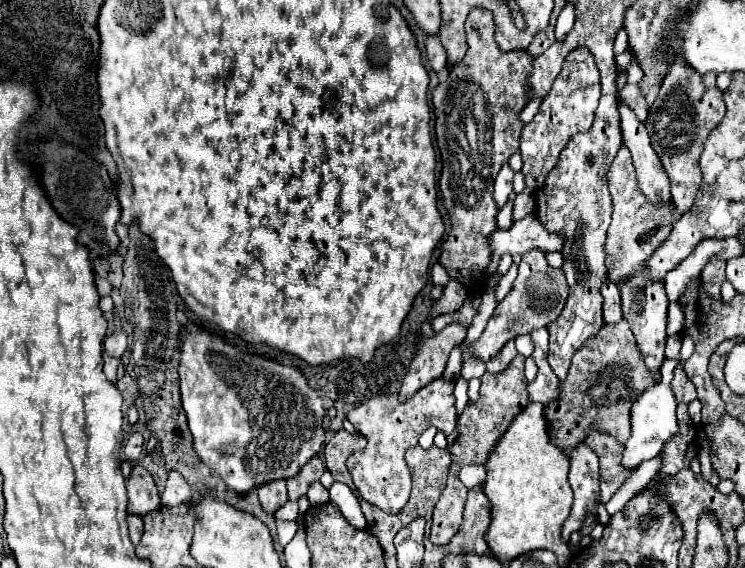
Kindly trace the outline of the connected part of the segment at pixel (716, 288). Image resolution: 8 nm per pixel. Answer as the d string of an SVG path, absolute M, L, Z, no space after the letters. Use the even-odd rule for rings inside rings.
M711 259L703 273L701 273L701 283L703 290L709 297L721 299L721 285L725 281L725 261L721 259Z

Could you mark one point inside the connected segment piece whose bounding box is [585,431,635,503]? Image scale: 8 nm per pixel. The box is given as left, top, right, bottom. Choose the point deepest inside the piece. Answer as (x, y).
(613, 473)

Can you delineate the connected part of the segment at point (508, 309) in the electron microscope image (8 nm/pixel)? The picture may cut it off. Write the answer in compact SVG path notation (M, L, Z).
M531 249L529 253L523 255L523 259L519 263L519 275L517 275L511 291L507 293L507 297L497 305L483 335L475 343L471 343L469 347L463 349L463 361L469 355L477 355L483 361L489 361L491 357L495 357L499 353L499 349L509 339L515 339L517 335L525 335L531 329L539 329L539 327L553 323L553 319L559 317L559 313L567 301L567 295L569 295L569 285L565 283L565 273L547 263L545 251Z

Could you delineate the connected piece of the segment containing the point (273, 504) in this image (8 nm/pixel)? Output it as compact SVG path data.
M285 481L265 483L257 491L259 491L259 501L261 501L261 507L265 513L275 513L279 507L283 507L287 503Z

